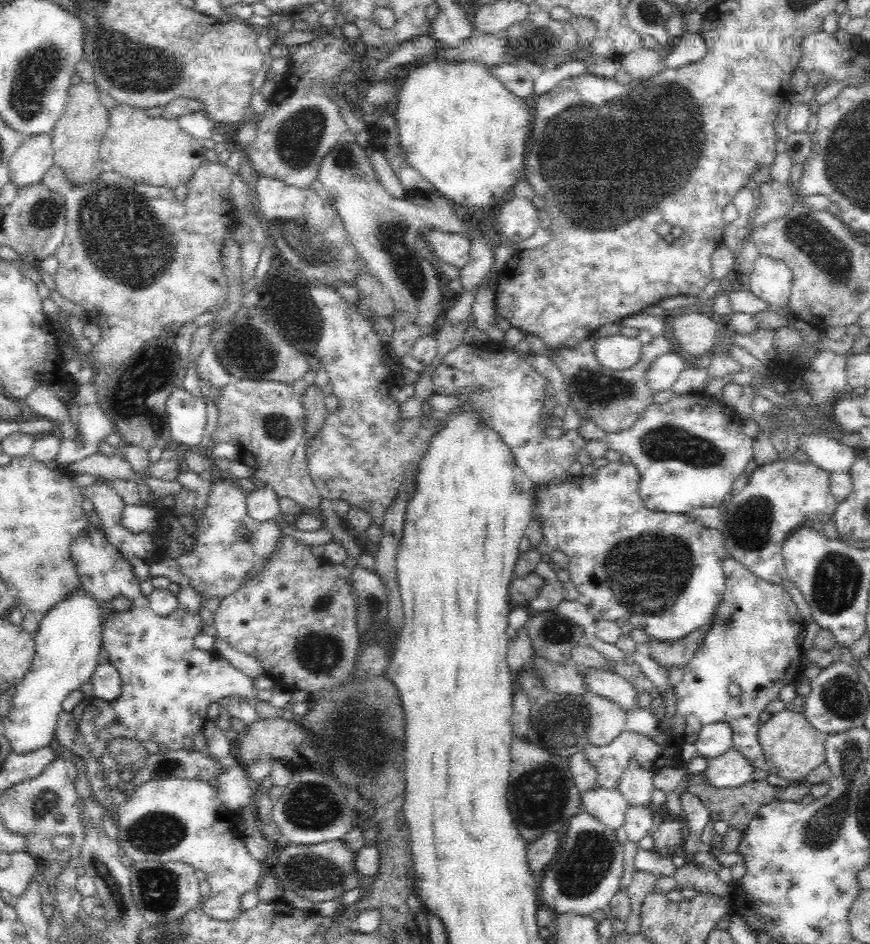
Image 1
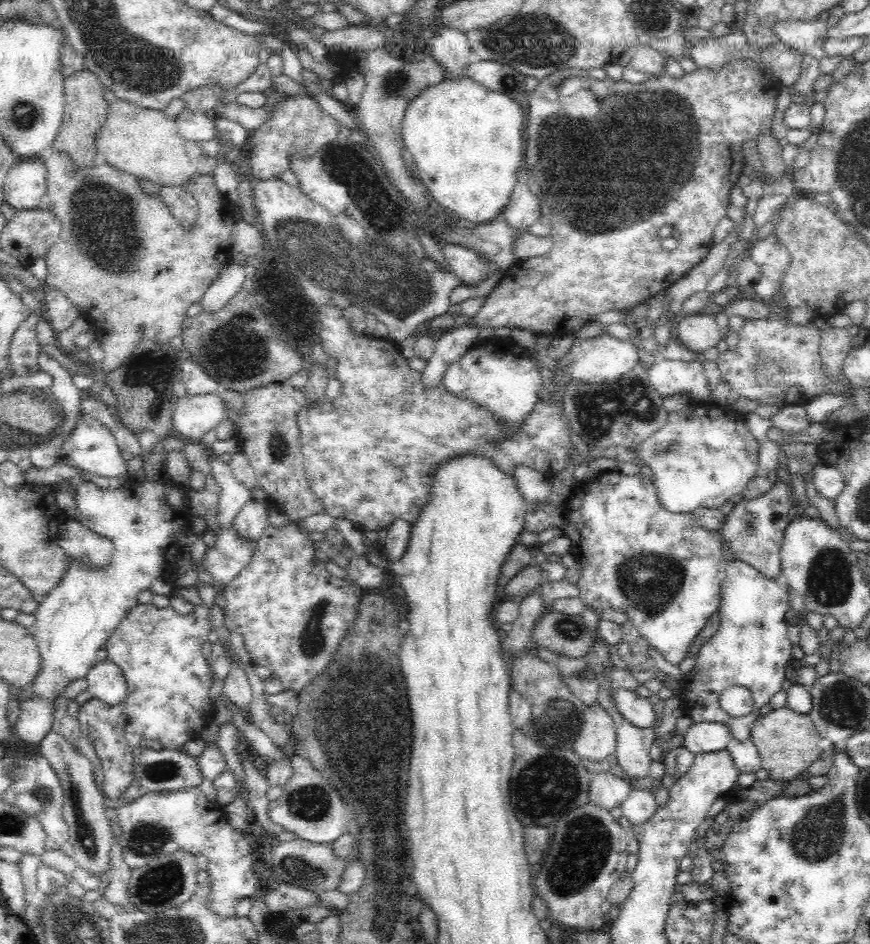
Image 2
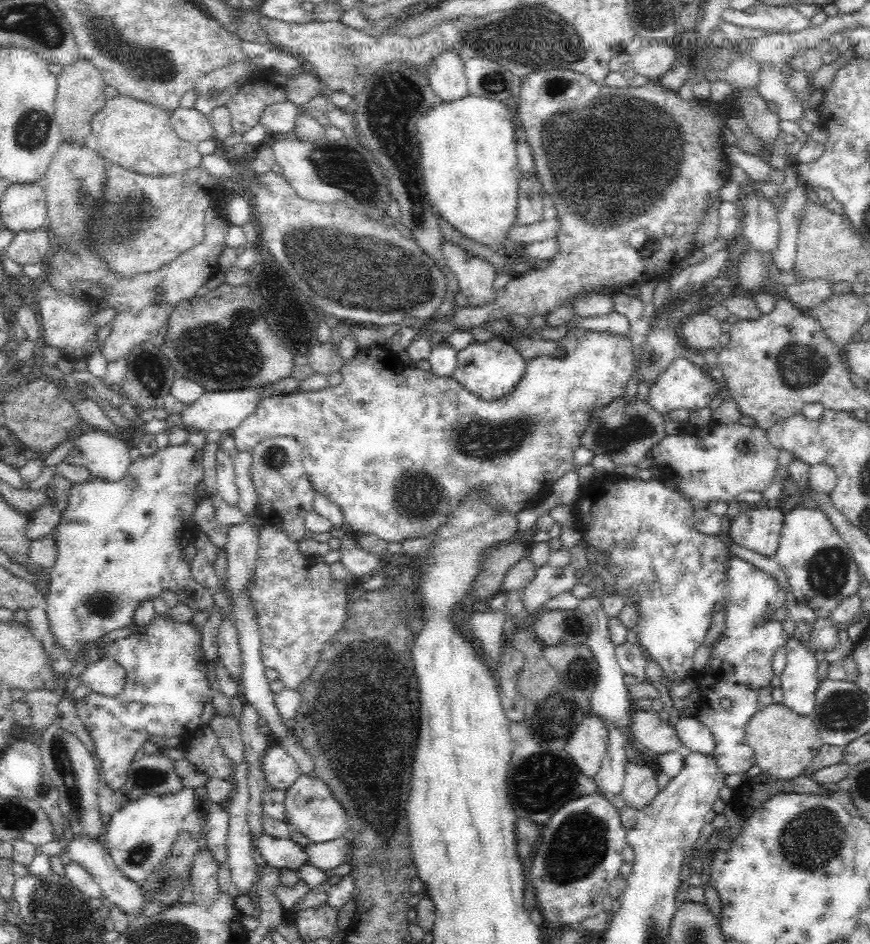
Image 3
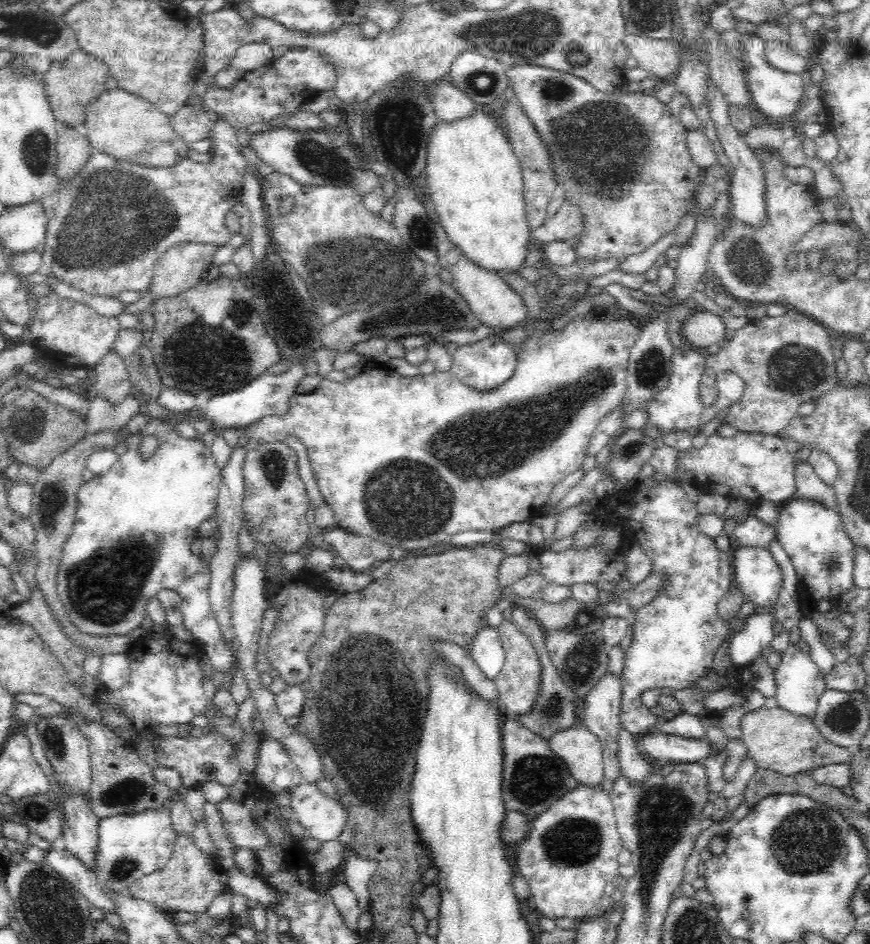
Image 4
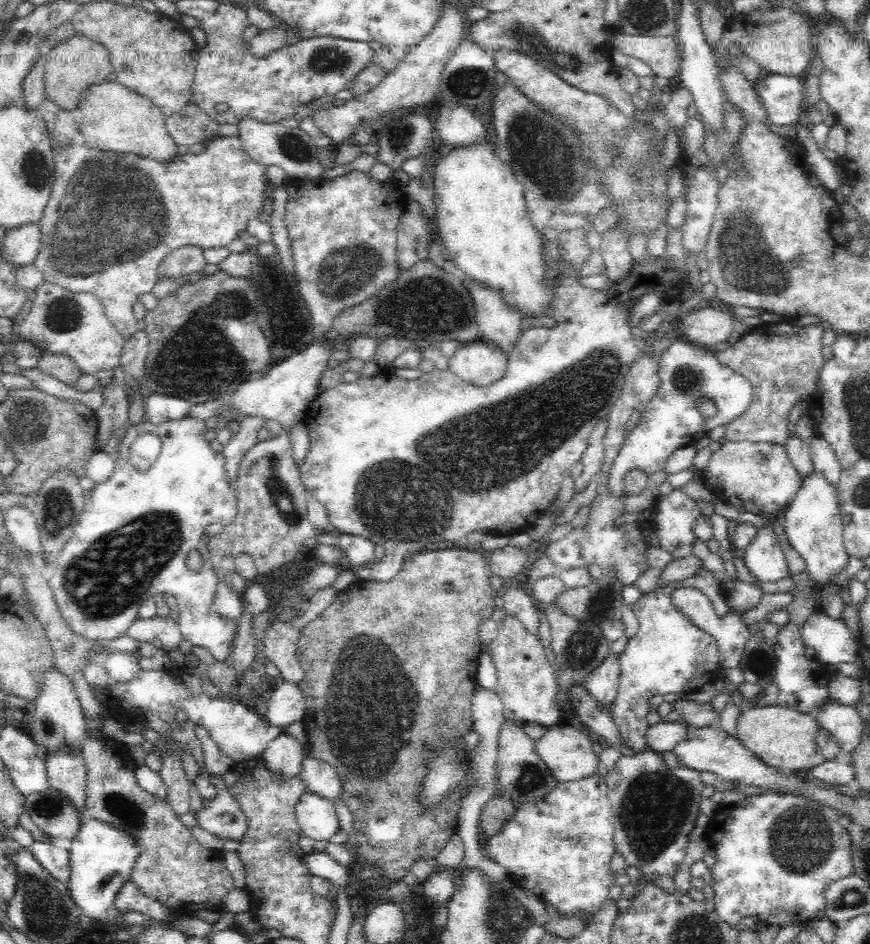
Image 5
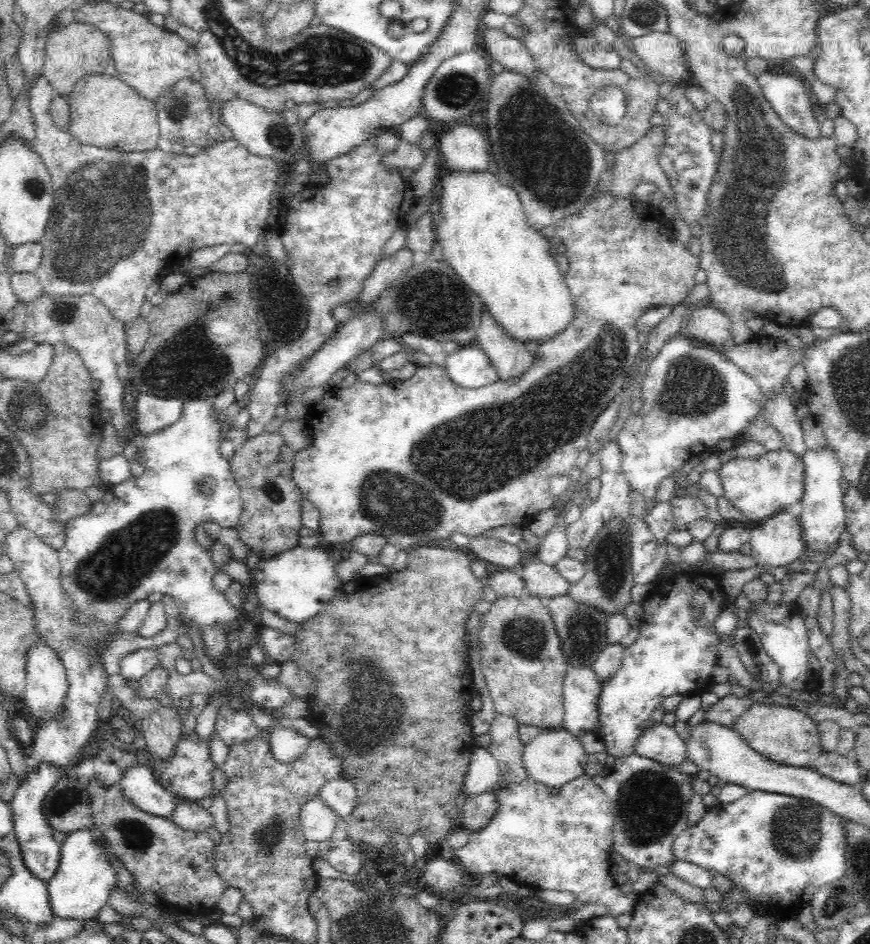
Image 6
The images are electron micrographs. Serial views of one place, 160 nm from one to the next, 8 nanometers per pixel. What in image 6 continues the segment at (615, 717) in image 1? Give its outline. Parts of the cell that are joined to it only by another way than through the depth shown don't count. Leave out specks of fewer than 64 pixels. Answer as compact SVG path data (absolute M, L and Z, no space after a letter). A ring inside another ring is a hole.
M565 729L541 730L537 738L525 746L523 763L529 778L550 788L560 788L562 784L584 775L584 768L588 764L587 755L579 738Z

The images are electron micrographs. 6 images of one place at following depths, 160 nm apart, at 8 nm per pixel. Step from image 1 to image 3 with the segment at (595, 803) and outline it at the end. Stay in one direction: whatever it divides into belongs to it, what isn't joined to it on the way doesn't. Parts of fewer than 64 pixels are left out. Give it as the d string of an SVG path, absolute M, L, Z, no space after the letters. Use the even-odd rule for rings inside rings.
M612 724L608 728L608 750L600 770L594 774L597 792L612 800L621 794L625 779L625 737Z

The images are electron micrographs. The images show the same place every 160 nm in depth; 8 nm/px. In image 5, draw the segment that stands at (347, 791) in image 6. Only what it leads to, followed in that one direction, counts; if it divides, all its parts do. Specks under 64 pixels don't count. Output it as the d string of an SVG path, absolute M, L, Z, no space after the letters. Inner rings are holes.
M308 747L302 748L302 766L298 774L304 788L328 800L334 801L340 798L342 782L340 782L336 767L314 758L307 750Z

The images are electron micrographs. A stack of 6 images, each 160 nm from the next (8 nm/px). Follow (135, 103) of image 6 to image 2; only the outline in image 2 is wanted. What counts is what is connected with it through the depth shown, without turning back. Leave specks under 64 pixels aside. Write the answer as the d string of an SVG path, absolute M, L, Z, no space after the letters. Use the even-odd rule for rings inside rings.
M118 99L109 104L106 124L96 138L96 149L98 158L104 158L112 168L128 172L140 178L139 181L150 182L158 187L181 187L194 176L214 173L217 166L217 161L205 154L200 143L188 141L180 135L175 120L168 118L162 110L147 110Z

